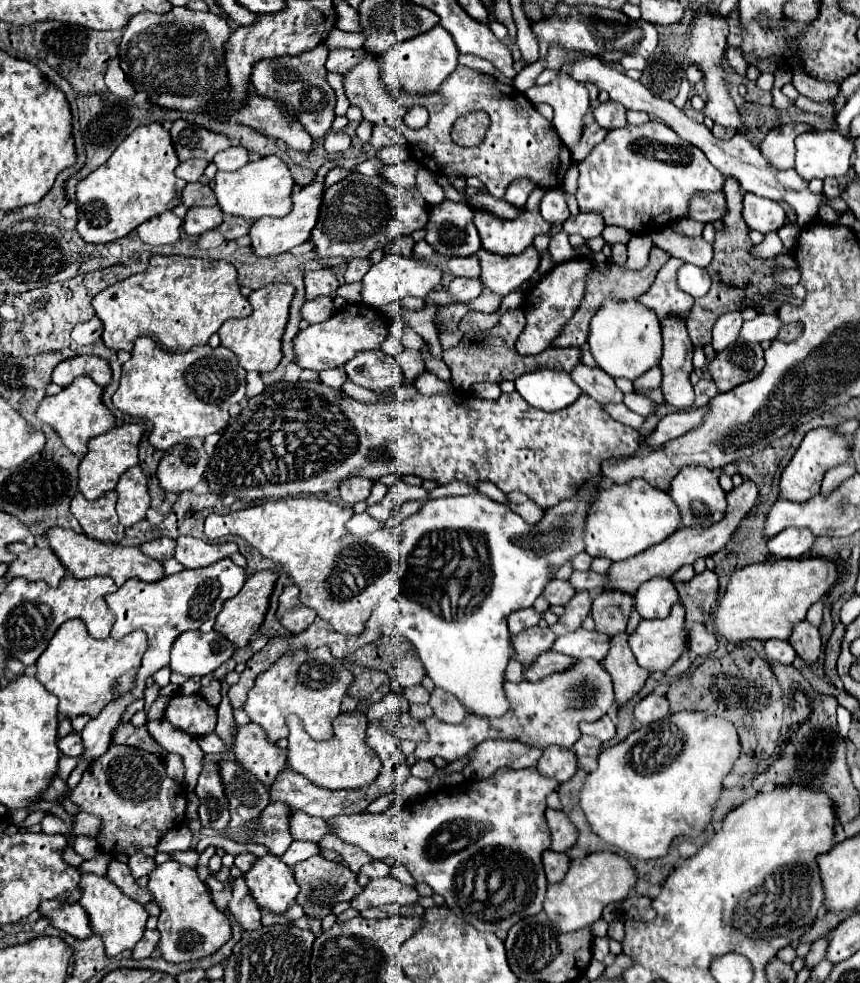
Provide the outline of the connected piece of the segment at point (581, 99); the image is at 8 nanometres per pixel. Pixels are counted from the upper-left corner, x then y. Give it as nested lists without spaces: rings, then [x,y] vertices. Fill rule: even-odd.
[[[558,71],[556,79],[542,87],[530,87],[526,97],[532,103],[548,103],[554,109],[552,125],[558,131],[564,145],[572,147],[582,135],[582,119],[588,111],[588,91],[582,83],[568,77],[568,73]]]

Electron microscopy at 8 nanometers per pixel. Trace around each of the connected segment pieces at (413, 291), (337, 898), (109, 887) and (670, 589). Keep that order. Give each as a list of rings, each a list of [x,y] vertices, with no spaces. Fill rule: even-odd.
[[[386,253],[378,263],[374,263],[370,267],[370,271],[364,275],[362,283],[362,303],[374,309],[380,309],[392,301],[400,301],[404,297],[418,297],[418,299],[426,299],[430,291],[434,291],[436,285],[440,285],[442,279],[442,271],[434,265],[430,265],[424,259],[416,259],[416,257],[402,257],[398,253]]]
[[[314,855],[306,861],[296,863],[294,877],[300,887],[296,903],[300,903],[306,909],[306,915],[310,915],[310,917],[326,917],[328,913],[332,913],[334,903],[352,901],[362,891],[362,887],[356,881],[356,875],[346,865],[336,863],[336,861],[328,861],[320,855]]]
[[[84,873],[80,885],[82,885],[80,905],[90,915],[90,925],[94,929],[94,933],[104,939],[106,953],[110,957],[116,957],[122,951],[134,949],[136,943],[140,941],[140,937],[144,935],[146,921],[150,917],[148,911],[144,909],[144,905],[132,901],[130,897],[124,897],[124,893],[120,893],[120,889],[116,889],[116,885],[112,885],[112,881],[108,881],[108,877],[104,877],[104,875],[98,877],[92,873]]]
[[[650,579],[636,591],[636,611],[642,619],[668,617],[676,601],[678,593],[670,579]]]

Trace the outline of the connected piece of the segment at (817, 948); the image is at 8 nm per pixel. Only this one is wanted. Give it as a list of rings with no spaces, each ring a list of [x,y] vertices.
[[[820,937],[812,943],[810,953],[806,955],[806,967],[816,967],[824,957],[826,957],[826,947],[828,947],[828,937]]]

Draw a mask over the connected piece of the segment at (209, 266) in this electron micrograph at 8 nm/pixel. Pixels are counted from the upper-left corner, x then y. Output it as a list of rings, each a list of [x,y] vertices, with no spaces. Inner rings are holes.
[[[154,255],[150,257],[150,265],[144,273],[132,275],[128,279],[118,281],[116,285],[98,293],[92,301],[96,315],[104,323],[102,339],[106,347],[114,351],[132,351],[136,337],[148,335],[154,337],[162,349],[166,351],[190,351],[194,345],[204,345],[212,333],[220,329],[220,325],[228,319],[244,319],[252,313],[250,303],[242,297],[238,285],[236,267],[228,261],[206,261],[200,257],[184,257],[184,255]]]

